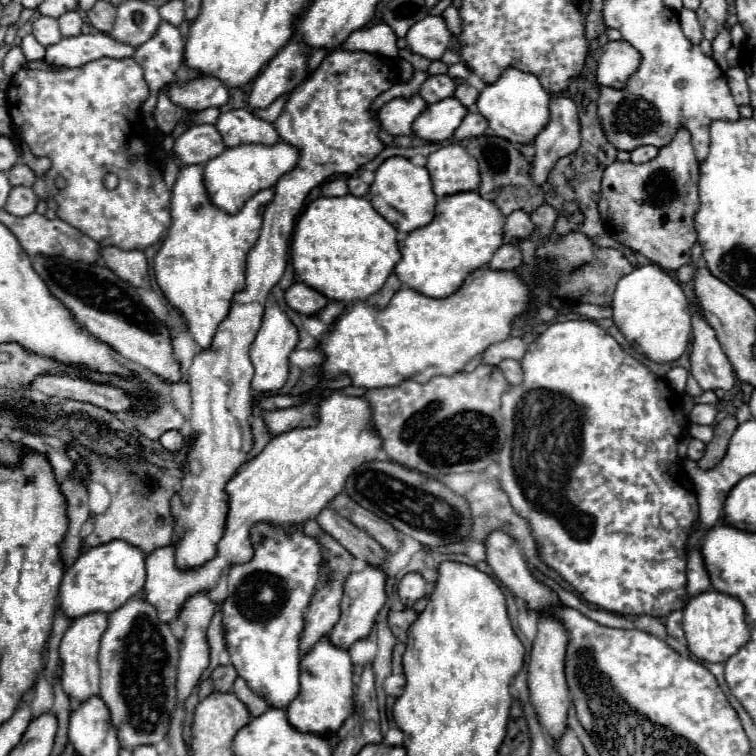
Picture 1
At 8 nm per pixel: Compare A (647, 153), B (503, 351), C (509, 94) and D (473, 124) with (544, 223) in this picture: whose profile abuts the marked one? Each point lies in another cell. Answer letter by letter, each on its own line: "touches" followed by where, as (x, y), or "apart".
A: apart
B: apart
C: apart
D: apart

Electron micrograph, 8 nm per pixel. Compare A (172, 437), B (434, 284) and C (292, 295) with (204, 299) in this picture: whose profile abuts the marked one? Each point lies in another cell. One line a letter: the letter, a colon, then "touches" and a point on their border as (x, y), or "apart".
A: apart
B: apart
C: apart

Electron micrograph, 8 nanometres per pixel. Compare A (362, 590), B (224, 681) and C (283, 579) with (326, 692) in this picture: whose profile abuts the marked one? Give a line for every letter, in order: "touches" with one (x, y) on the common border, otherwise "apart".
A: touches (335, 645)
B: apart
C: touches (298, 682)

